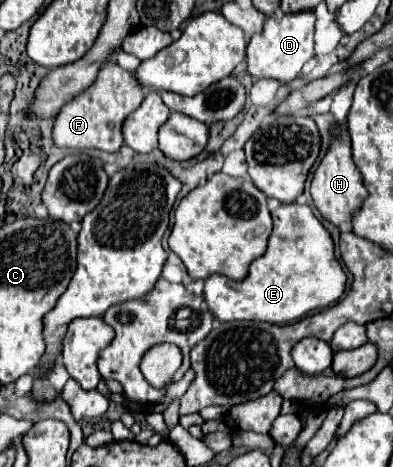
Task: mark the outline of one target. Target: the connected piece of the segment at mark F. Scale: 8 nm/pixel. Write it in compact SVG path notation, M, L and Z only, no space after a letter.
M108 62L102 66L96 82L58 112L54 122L54 144L72 150L118 152L124 144L122 122L130 112L134 112L134 108L140 106L142 100L144 92L136 78L132 78L132 72L126 72L118 64Z

